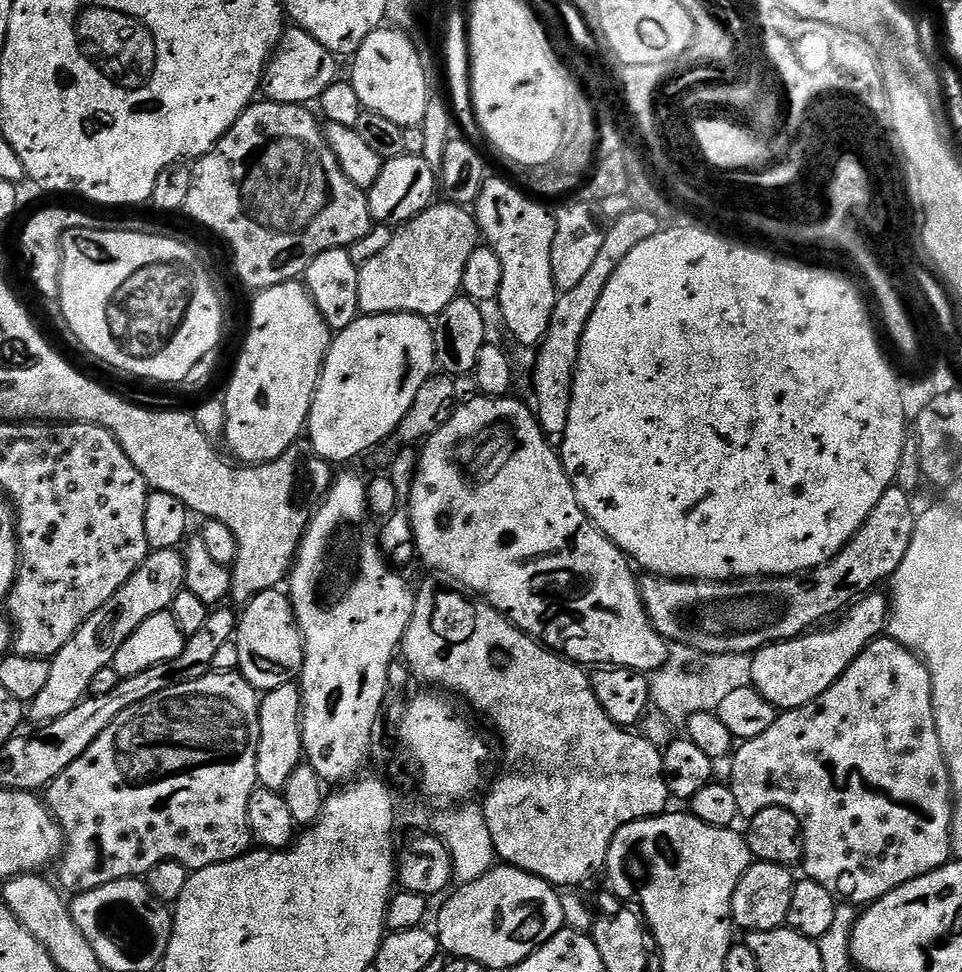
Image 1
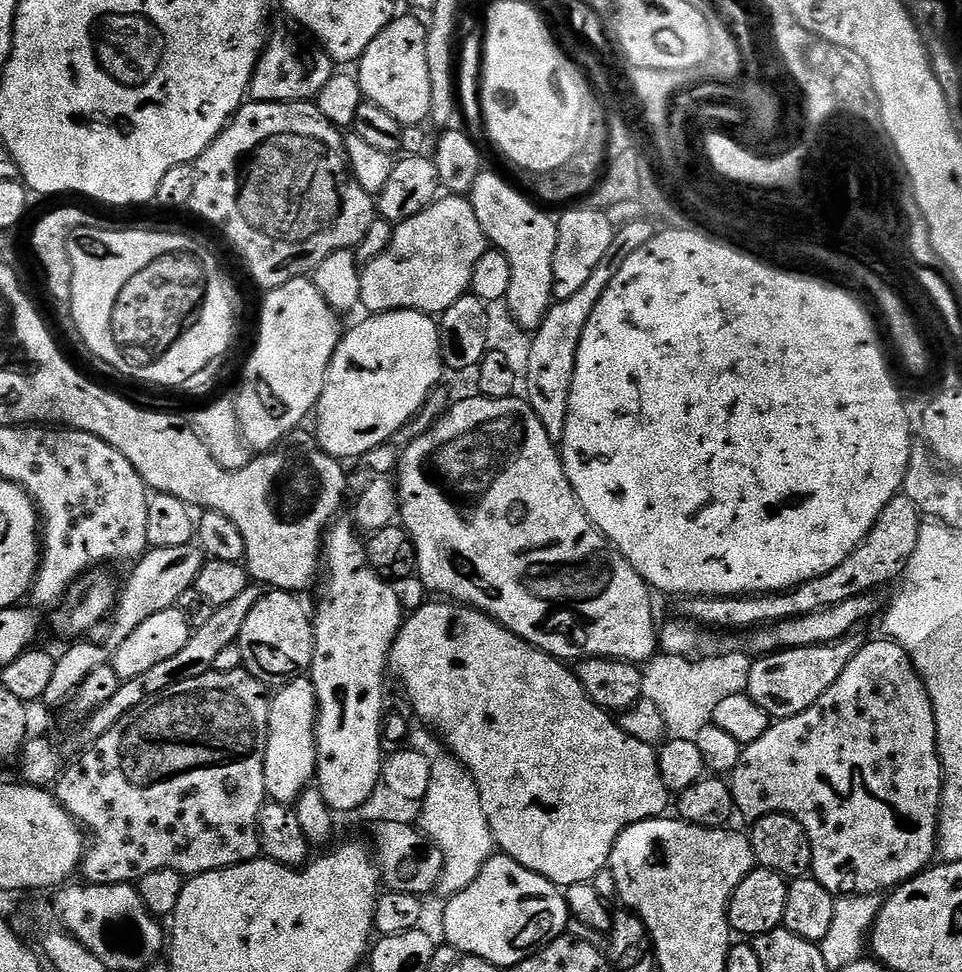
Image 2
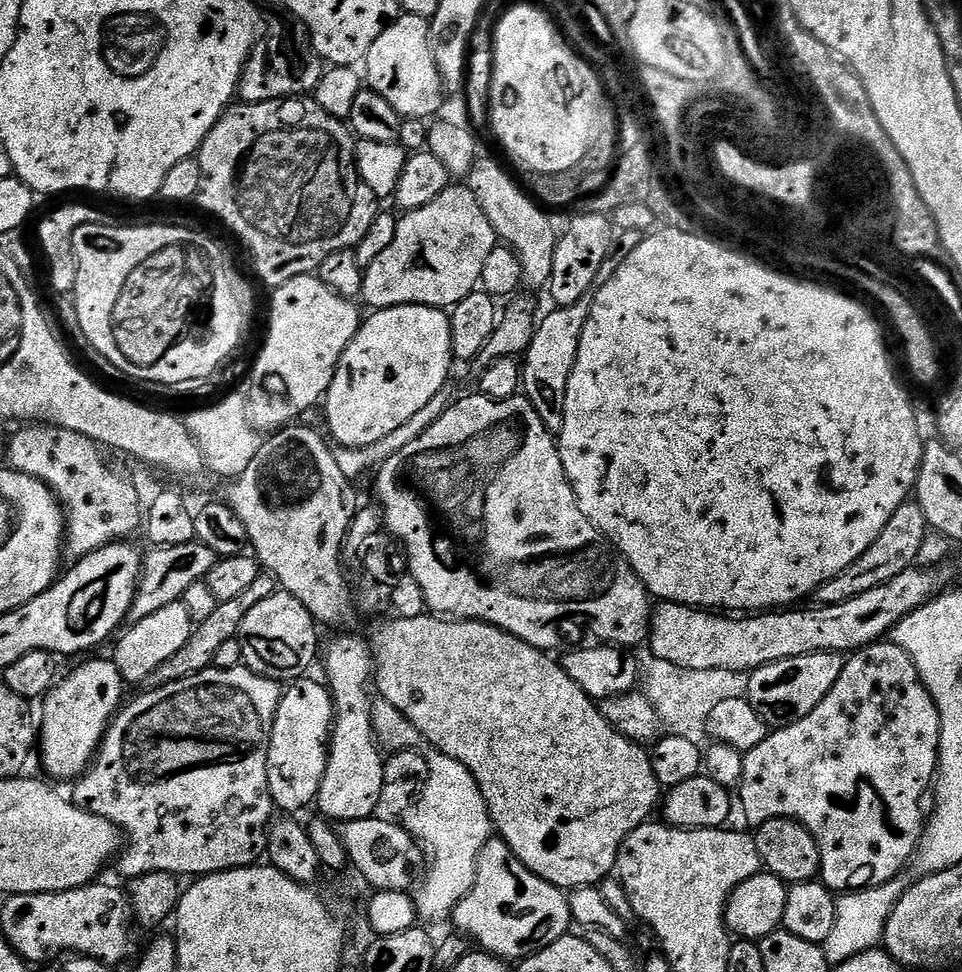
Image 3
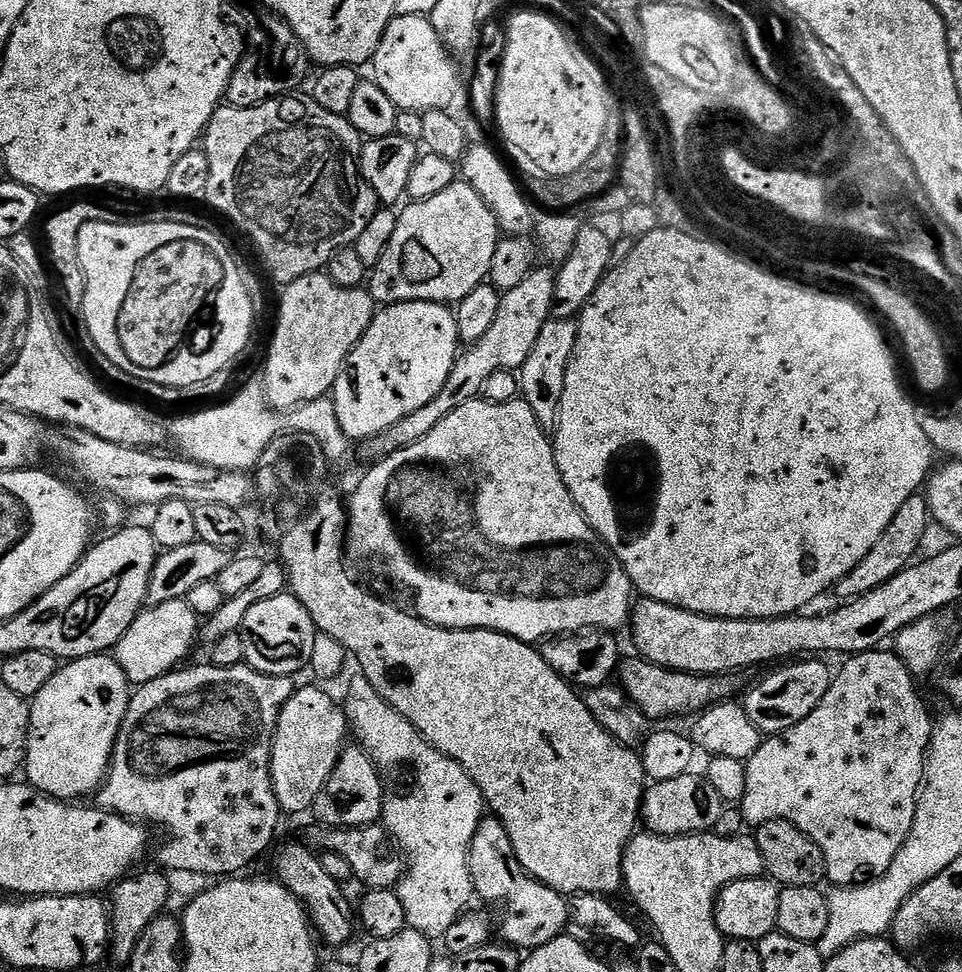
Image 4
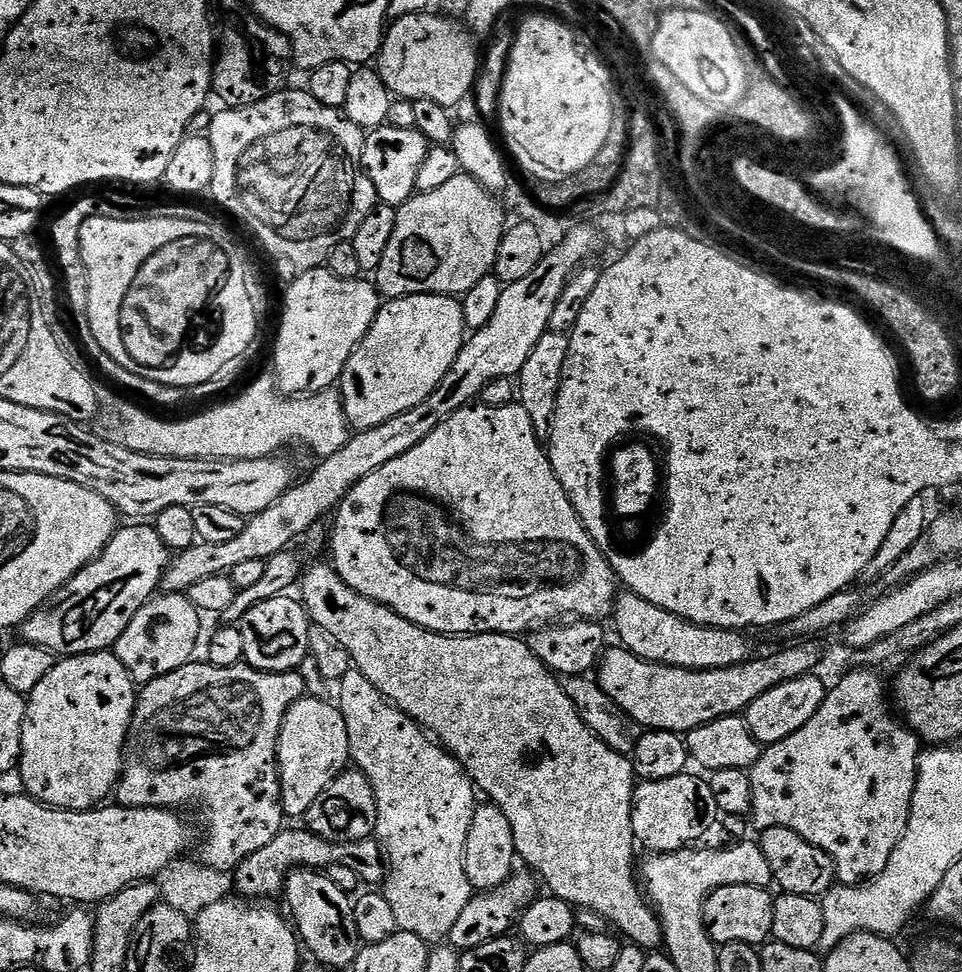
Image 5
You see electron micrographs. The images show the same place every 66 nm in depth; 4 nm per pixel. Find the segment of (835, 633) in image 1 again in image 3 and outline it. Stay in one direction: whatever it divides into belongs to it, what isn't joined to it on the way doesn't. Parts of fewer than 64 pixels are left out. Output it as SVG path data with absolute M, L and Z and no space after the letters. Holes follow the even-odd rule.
M839 652L802 654L798 658L782 658L782 662L770 662L749 672L750 684L747 700L750 706L768 724L769 729L785 728L810 714L826 694L838 682L846 660Z

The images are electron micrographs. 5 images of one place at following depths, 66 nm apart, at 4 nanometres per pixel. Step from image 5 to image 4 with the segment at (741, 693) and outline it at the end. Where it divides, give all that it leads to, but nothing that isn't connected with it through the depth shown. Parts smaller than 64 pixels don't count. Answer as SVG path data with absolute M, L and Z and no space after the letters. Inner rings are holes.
M643 658L635 659L625 659L621 663L618 669L618 684L625 695L653 721L660 720L663 716L680 716L683 712L699 714L713 702L731 697L728 695L732 692L732 684L728 681L731 679L727 675L715 678L692 676L689 672L674 672L670 668L660 668Z

